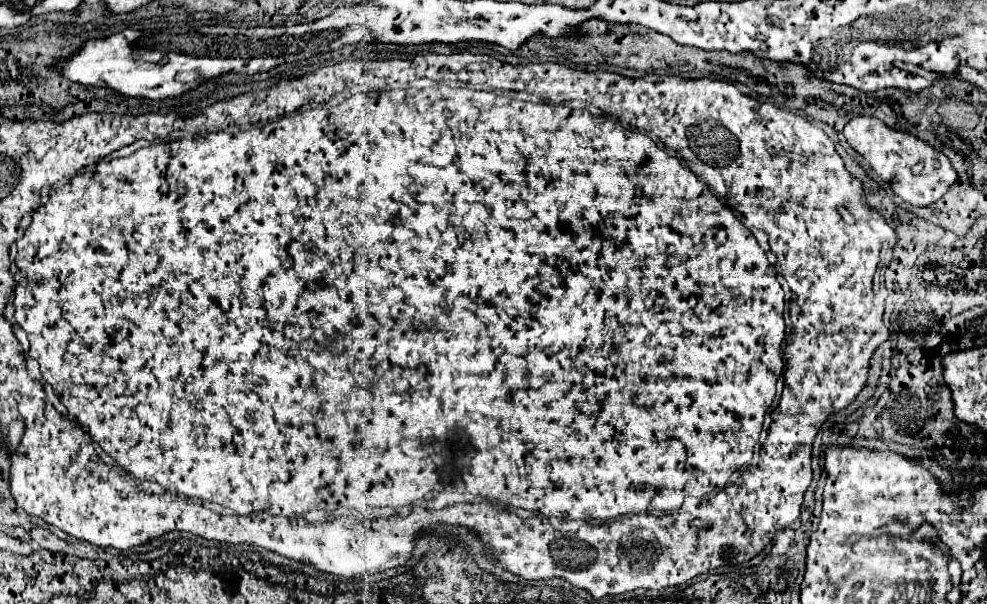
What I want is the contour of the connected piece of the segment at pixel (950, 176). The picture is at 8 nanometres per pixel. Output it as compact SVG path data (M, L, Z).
M852 119L844 127L844 137L848 145L870 163L878 177L890 183L892 191L914 207L928 207L936 203L956 181L956 171L950 167L948 159L940 155L940 151L928 147L928 143L920 143L920 139L916 139L914 135L884 127L884 123L880 123L878 119Z

